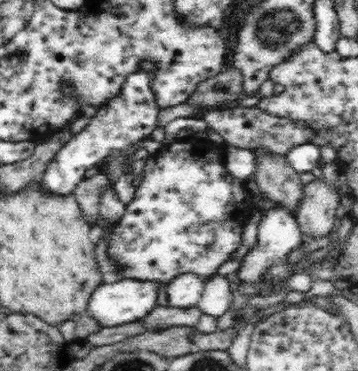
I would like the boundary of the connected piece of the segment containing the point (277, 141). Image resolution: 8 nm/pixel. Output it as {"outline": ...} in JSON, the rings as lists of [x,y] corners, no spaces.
{"outline":[[[244,106],[219,110],[207,110],[201,117],[207,126],[224,138],[225,145],[246,149],[265,157],[287,157],[287,154],[301,144],[309,144],[315,140],[318,131],[313,129],[305,119],[297,117],[280,117],[261,111],[255,106]]]}

